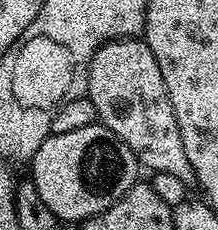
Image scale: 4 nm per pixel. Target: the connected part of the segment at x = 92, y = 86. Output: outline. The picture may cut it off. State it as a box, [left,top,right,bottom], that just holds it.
[86,37,196,183]

